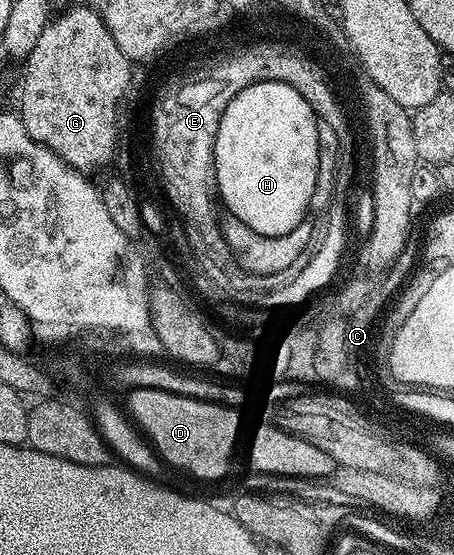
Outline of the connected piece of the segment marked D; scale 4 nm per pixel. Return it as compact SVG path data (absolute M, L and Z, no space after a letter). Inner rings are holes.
M132 390L126 396L134 425L146 435L159 458L164 463L172 462L188 470L195 478L223 480L235 472L231 470L238 468L243 454L247 457L246 469L251 472L323 480L323 477L326 479L337 470L337 464L329 452L317 448L317 444L309 444L309 440L278 430L276 426L259 424L256 430L247 434L243 427L243 414L238 409L217 402L182 398L160 390ZM246 434L247 443L243 446Z

